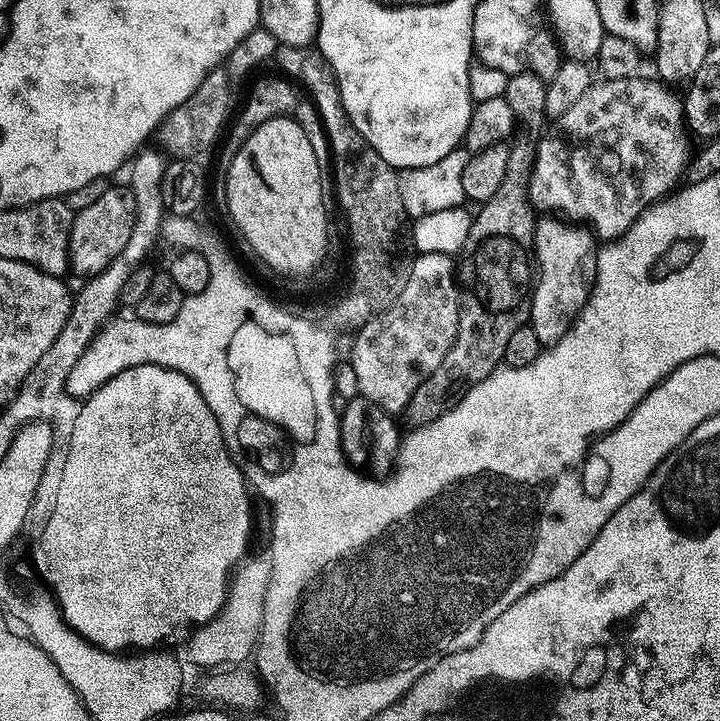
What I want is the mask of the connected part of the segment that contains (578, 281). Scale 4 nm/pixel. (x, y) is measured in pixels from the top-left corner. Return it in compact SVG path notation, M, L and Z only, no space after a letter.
M552 214L537 219L534 234L534 264L538 269L538 279L532 289L530 323L534 334L538 334L540 343L544 346L557 344L572 329L581 310L588 305L598 270L596 237L579 223L563 224L560 220L563 219Z

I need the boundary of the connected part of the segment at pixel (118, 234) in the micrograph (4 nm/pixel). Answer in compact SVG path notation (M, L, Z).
M109 186L106 194L98 198L98 202L86 206L86 210L75 213L72 218L68 247L71 271L77 272L80 278L87 278L106 270L106 266L110 266L110 262L114 262L114 258L122 254L122 246L126 246L126 241L130 238L130 230L134 230L135 217L136 207L131 191L127 187L116 188L116 186Z

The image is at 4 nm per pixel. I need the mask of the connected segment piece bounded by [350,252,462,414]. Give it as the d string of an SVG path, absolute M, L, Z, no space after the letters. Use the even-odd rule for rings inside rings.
M421 252L411 261L408 281L396 301L385 312L372 319L372 323L355 333L356 345L352 348L350 361L357 374L359 395L376 404L384 412L403 413L414 398L414 390L438 370L438 362L446 358L458 334L458 322L462 311L462 292L458 287L458 268L447 252ZM420 304L428 304L428 310L420 310Z

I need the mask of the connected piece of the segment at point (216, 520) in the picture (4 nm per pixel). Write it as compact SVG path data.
M143 364L122 370L98 390L94 390L78 409L76 422L70 428L72 440L70 436L66 444L62 487L58 489L58 498L45 519L48 521L32 548L32 560L36 563L37 574L49 584L47 587L51 595L55 596L65 622L79 636L103 648L105 652L152 650L179 632L187 633L210 622L222 610L224 600L228 597L230 577L237 565L249 555L248 539L252 536L252 512L248 509L250 492L240 467L232 461L228 447L224 444L218 418L214 418L210 406L206 406L206 398L202 398L198 386L194 386L194 382L190 382L190 378L178 370L157 364Z

